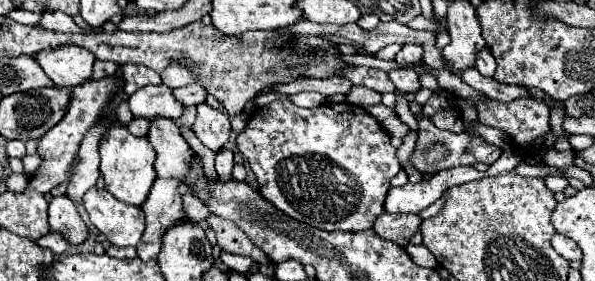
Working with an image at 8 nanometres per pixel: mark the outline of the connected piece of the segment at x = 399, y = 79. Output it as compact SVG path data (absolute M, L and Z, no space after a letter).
M401 67L397 71L391 71L389 73L389 79L395 83L395 87L401 91L401 93L417 93L421 89L421 81L419 81L419 75L407 67Z

